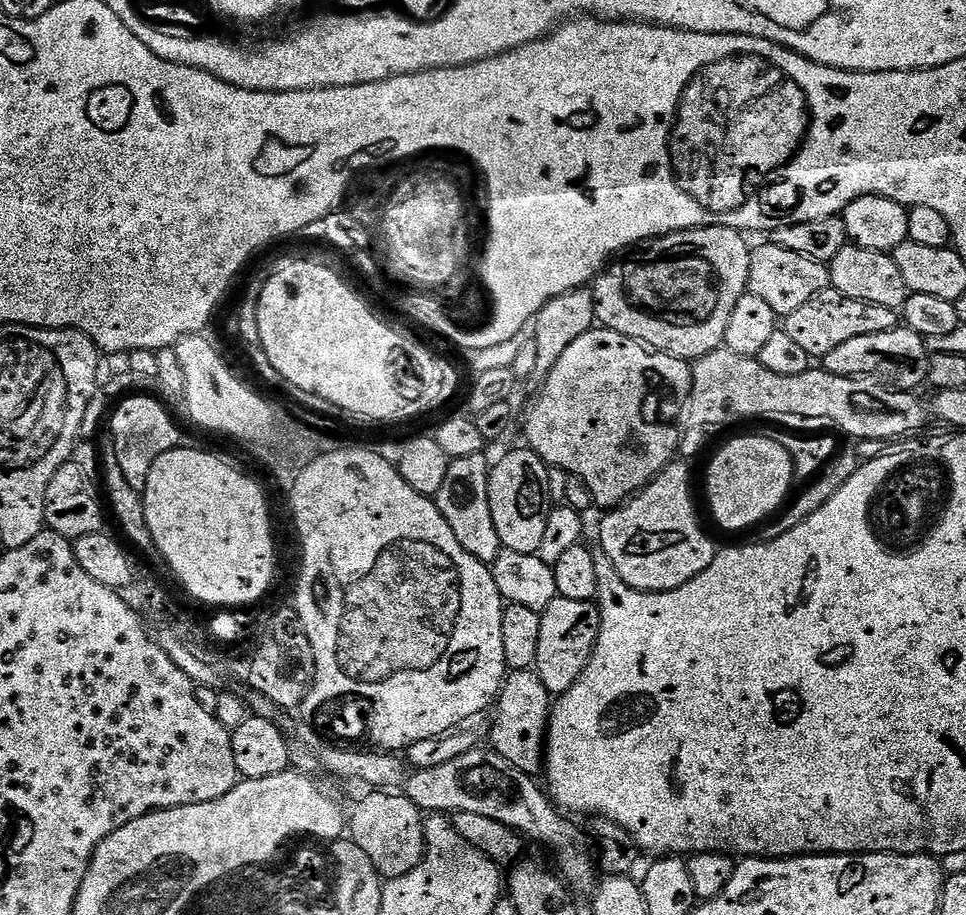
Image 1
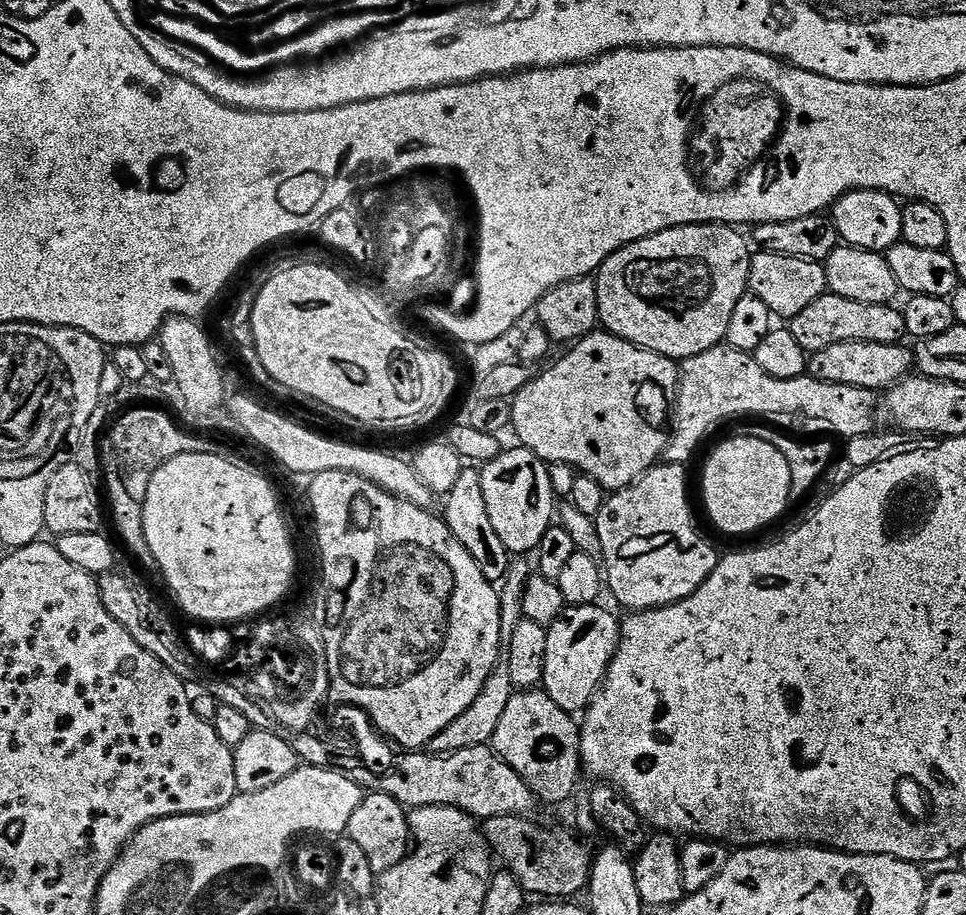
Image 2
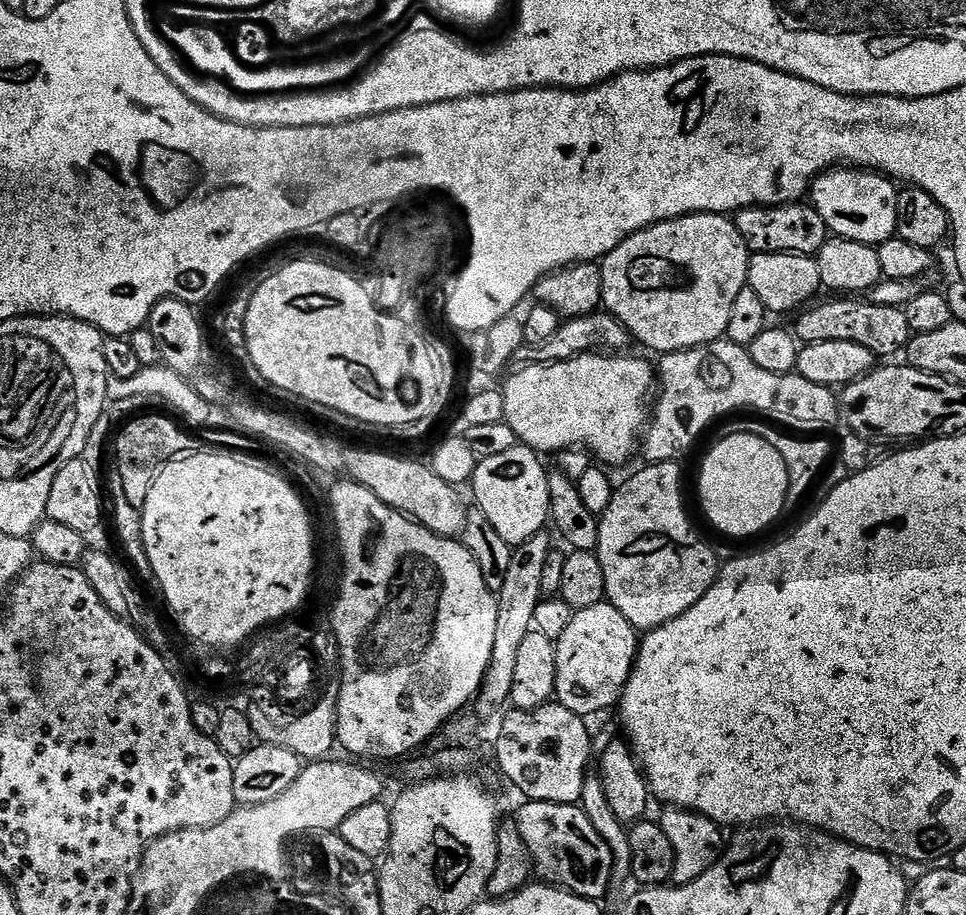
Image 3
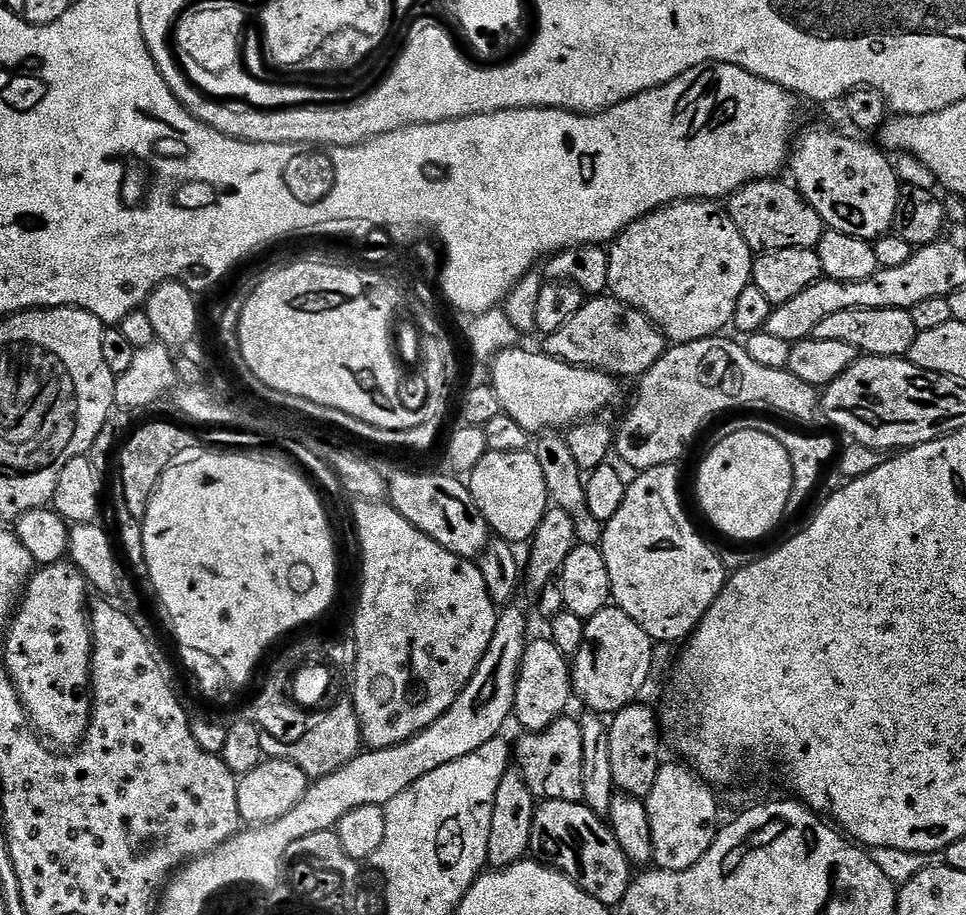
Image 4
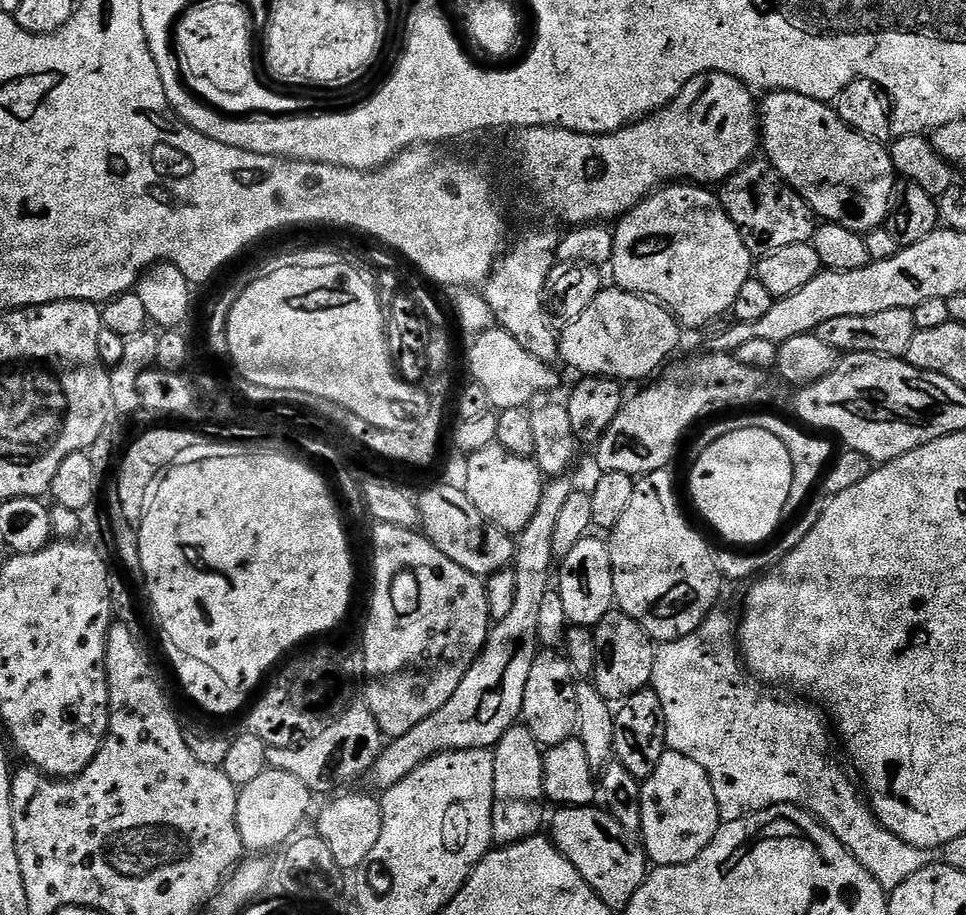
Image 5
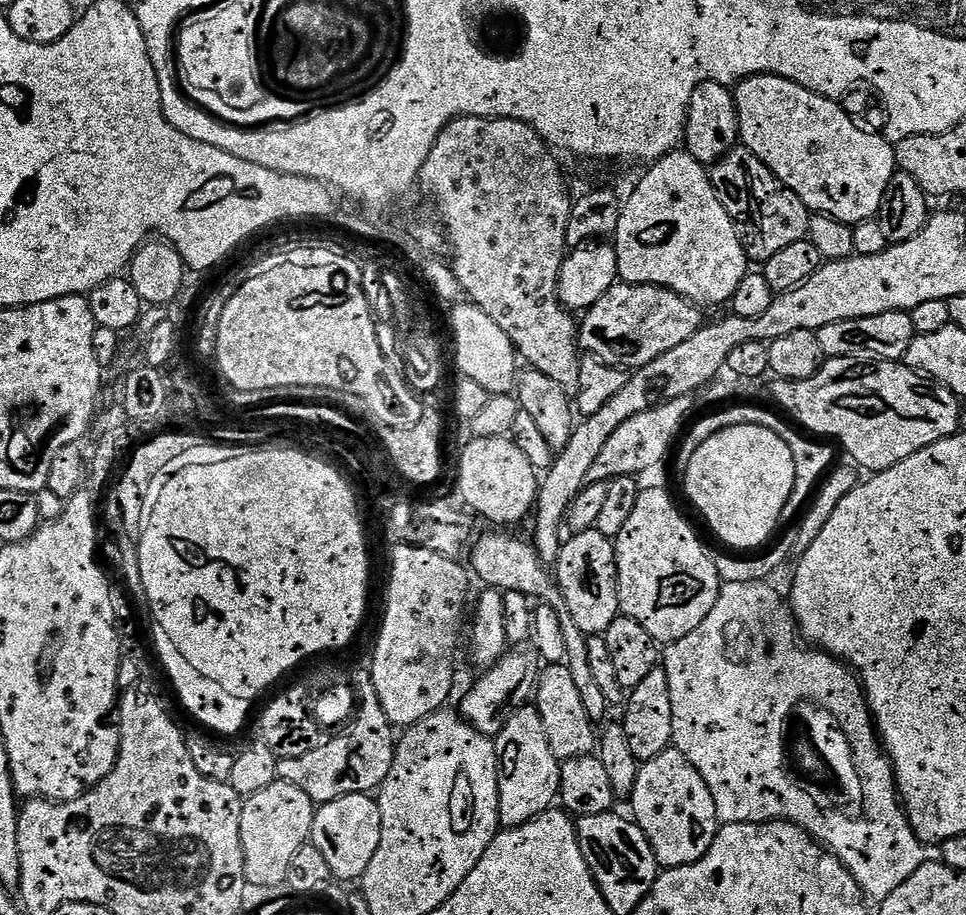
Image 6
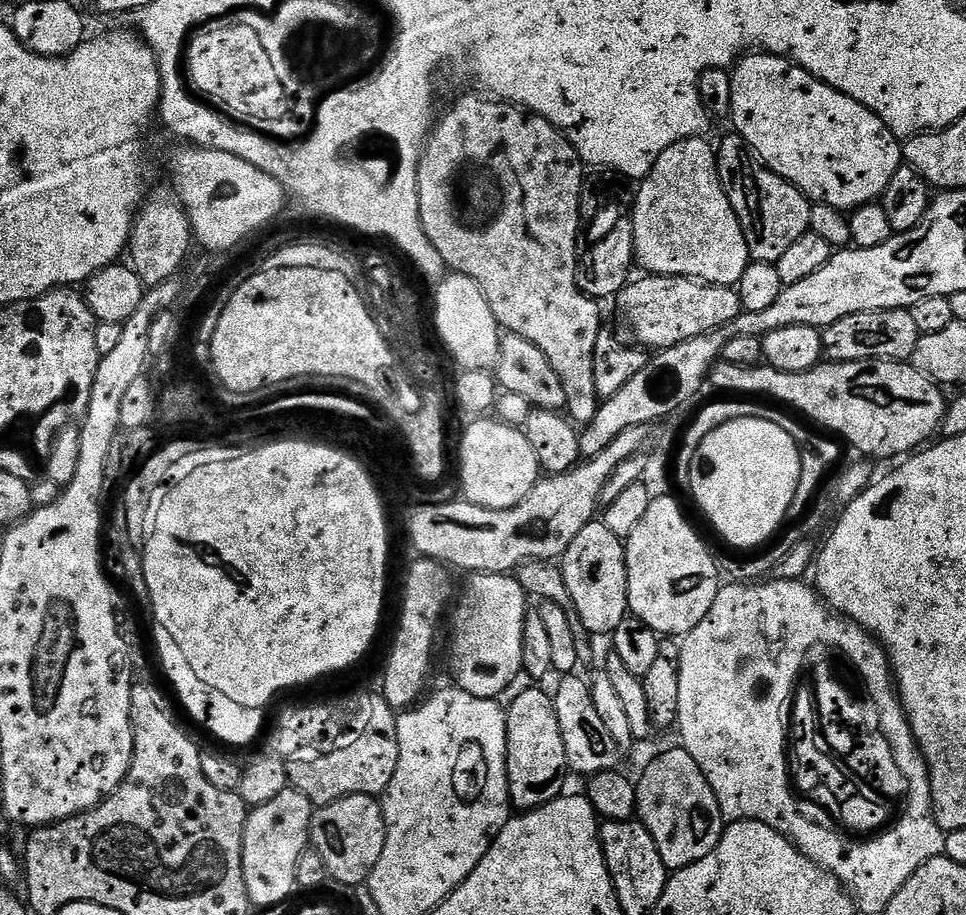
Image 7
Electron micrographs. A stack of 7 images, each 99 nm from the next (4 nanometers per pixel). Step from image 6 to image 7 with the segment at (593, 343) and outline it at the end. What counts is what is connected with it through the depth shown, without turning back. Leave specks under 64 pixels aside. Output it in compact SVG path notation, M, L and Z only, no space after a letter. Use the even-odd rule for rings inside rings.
M644 274L641 277L641 280L633 279L628 283L614 300L641 349L678 346L678 342L686 342L686 338L698 338L698 334L713 332L734 322L742 311L740 293L735 287L701 284L698 280L687 280L685 276Z

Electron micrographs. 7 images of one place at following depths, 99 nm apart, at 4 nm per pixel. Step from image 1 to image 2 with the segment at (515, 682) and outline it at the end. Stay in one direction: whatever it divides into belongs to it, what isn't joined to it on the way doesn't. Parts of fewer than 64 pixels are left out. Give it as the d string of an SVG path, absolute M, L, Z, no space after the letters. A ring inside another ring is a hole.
M542 688L518 690L508 700L490 744L497 755L527 782L537 799L543 803L546 801L550 804L558 804L566 801L573 794L578 778L582 776L580 729L577 719L571 713L562 710Z

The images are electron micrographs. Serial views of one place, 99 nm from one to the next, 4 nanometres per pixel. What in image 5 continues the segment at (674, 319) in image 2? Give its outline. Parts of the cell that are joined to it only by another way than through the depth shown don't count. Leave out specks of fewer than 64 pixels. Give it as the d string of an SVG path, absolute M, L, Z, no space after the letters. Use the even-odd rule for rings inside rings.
M672 182L645 196L641 204L619 217L610 271L616 279L615 287L660 301L685 329L704 328L711 320L731 313L734 298L753 275L754 257L715 191L695 182Z

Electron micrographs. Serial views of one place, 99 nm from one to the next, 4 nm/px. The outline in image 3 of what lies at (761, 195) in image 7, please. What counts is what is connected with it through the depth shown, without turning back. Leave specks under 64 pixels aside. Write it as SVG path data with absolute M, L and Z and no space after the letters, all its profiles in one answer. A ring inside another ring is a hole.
M804 202L795 204L773 204L771 206L757 206L743 208L735 213L734 223L746 242L749 253L765 252L778 254L779 252L797 252L799 256L815 257L817 252L830 238L830 233L822 214Z

